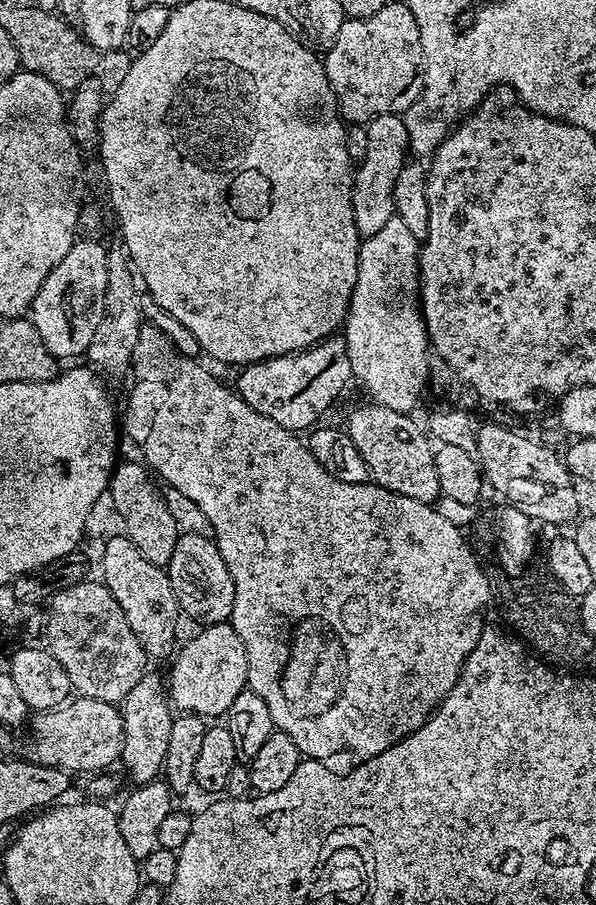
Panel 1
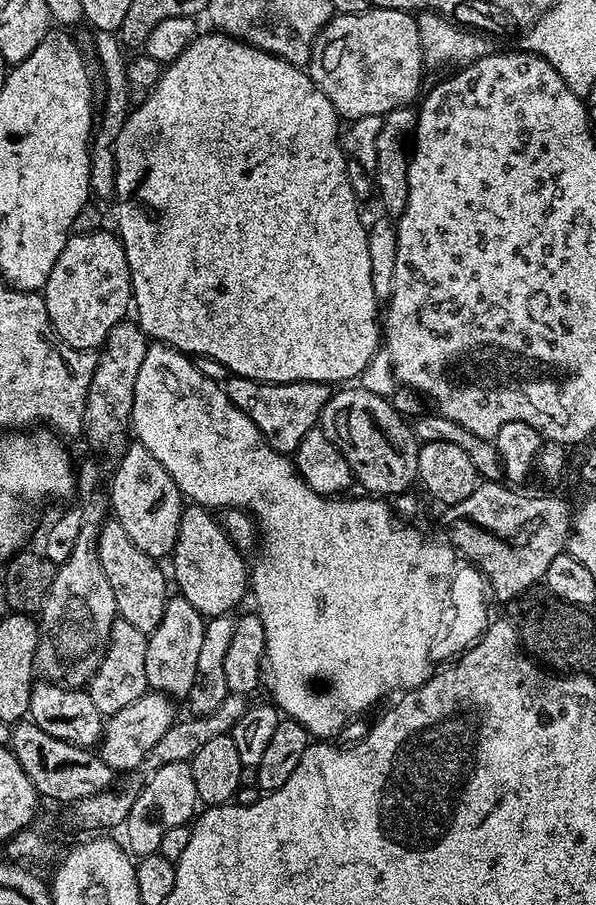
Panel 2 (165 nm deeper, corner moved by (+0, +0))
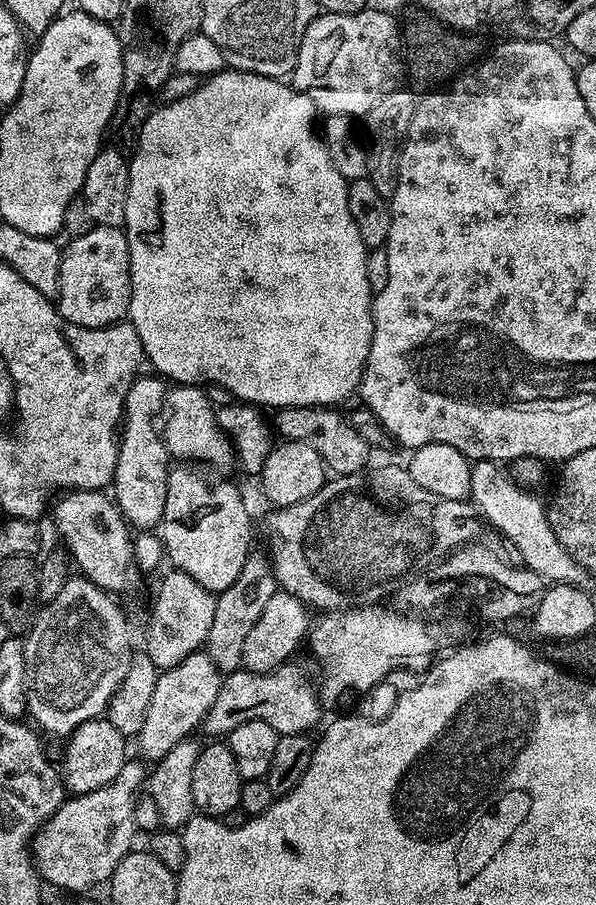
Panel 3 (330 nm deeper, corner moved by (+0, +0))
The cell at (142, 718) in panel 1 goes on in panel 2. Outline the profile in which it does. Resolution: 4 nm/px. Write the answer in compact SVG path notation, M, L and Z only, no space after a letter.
M176 594L168 599L162 622L158 622L156 629L147 633L146 682L151 691L169 698L188 697L190 686L194 686L194 674L198 670L198 653L202 647L205 623L206 617L194 610L184 596Z

